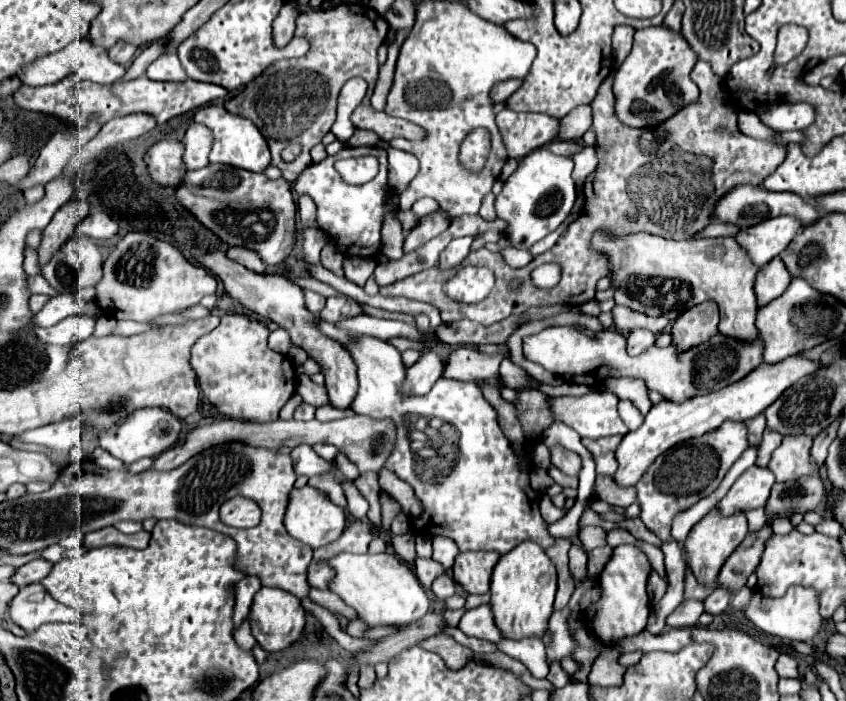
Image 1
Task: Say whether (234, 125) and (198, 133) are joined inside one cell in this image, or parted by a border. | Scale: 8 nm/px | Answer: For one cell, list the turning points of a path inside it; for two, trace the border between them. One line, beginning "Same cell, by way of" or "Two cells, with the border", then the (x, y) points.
Two cells, with the border (192, 122), (205, 124), (213, 132), (214, 145), (212, 146), (212, 150), (210, 150), (209, 163)

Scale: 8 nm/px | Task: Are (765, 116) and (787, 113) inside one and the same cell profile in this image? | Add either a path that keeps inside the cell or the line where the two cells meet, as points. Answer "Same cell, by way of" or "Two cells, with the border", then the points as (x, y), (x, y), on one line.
Same cell, by way of (776, 116)

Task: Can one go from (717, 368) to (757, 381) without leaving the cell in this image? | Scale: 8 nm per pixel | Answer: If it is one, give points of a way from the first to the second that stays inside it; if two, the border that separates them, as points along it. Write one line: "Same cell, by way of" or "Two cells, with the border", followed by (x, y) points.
Two cells, with the border (663, 399), (681, 402), (689, 400), (694, 396), (711, 394), (749, 376), (750, 372), (753, 372), (764, 362)

